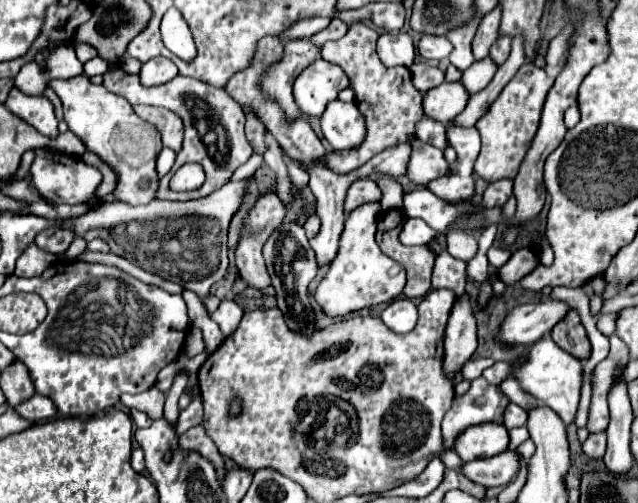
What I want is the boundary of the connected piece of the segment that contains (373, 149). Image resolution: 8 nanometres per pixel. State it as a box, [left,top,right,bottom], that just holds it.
[322,23,424,173]

